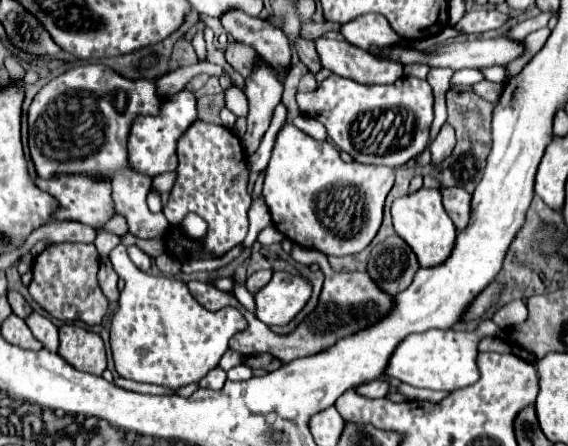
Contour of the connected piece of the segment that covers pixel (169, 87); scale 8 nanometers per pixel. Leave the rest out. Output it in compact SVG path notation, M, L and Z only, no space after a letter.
M194 63L194 65L186 65L186 67L178 67L174 69L172 73L160 77L156 81L156 91L158 95L162 97L168 97L168 95L174 95L178 91L182 91L186 87L186 83L198 75L198 73L208 73L208 75L222 75L222 69L216 67L216 65L210 65L210 63Z

